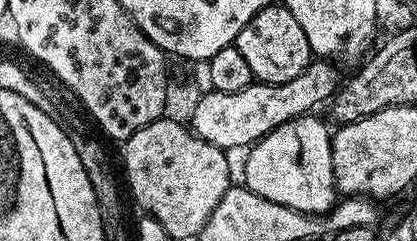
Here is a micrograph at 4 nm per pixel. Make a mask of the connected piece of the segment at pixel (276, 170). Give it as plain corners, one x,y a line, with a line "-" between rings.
314,117
288,120
288,124
280,124
280,128
265,134
249,147
250,155
241,178
247,190
256,192
256,196
264,196
264,200
272,200
272,204
284,204
305,214
324,215
333,208
336,187
330,143
332,130

